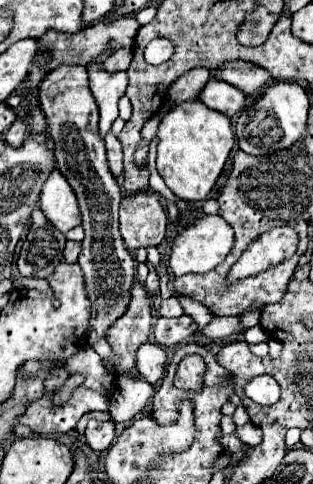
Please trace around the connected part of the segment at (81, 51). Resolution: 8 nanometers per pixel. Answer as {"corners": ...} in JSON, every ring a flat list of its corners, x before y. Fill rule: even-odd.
{"corners":[[121,17,121,19,113,19,109,23,99,21,99,23,83,29,83,31,77,31,77,33,59,33,59,31,53,31,53,29,45,31,37,39,37,53,35,53,33,65,29,67,29,75,27,75,27,79,23,83,25,99,27,99,25,111,27,111,29,133,39,135,39,133,47,131,47,121,45,121,45,115,43,115,41,105,39,105,39,85,45,79,47,73,51,73,53,69,57,69,61,65,89,65,91,61,97,61,99,57,103,57,109,43,119,43,121,47,123,45,133,45,137,29,139,29,139,23,137,23,135,17]]}

